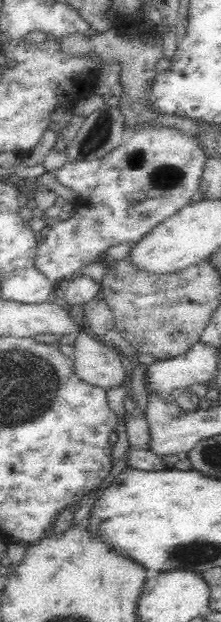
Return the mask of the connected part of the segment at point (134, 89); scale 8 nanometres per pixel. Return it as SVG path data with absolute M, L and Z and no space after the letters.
M111 28L100 32L100 35L93 37L93 39L89 39L82 33L75 32L66 36L56 37L54 43L56 43L56 47L63 53L70 56L97 52L103 58L103 63L107 63L109 60L121 62L121 77L119 77L119 82L123 87L123 94L119 98L119 108L123 112L125 126L131 127L131 125L137 125L137 123L139 127L151 125L151 119L155 119L159 115L159 113L149 111L144 107L144 98L149 93L149 87L153 83L154 75L157 74L153 66L160 57L162 39L156 39L156 37L122 36L116 29Z

